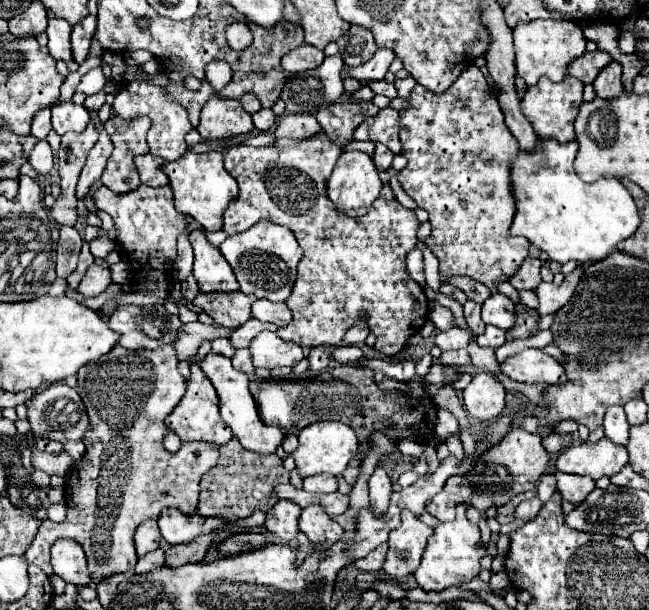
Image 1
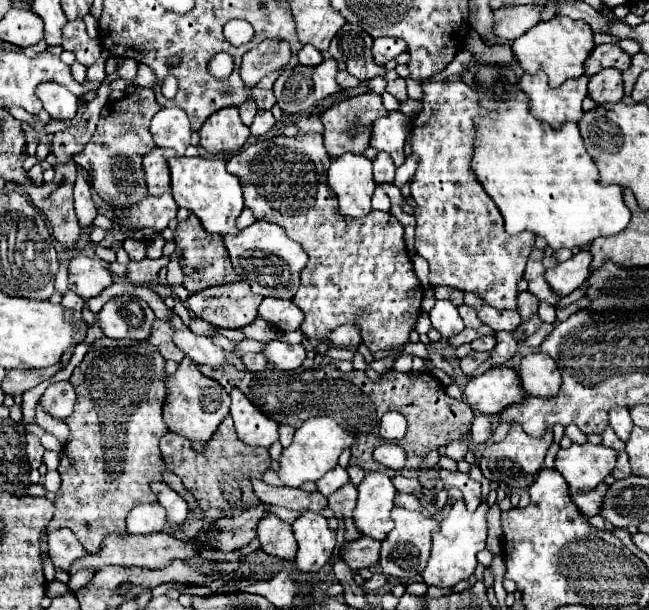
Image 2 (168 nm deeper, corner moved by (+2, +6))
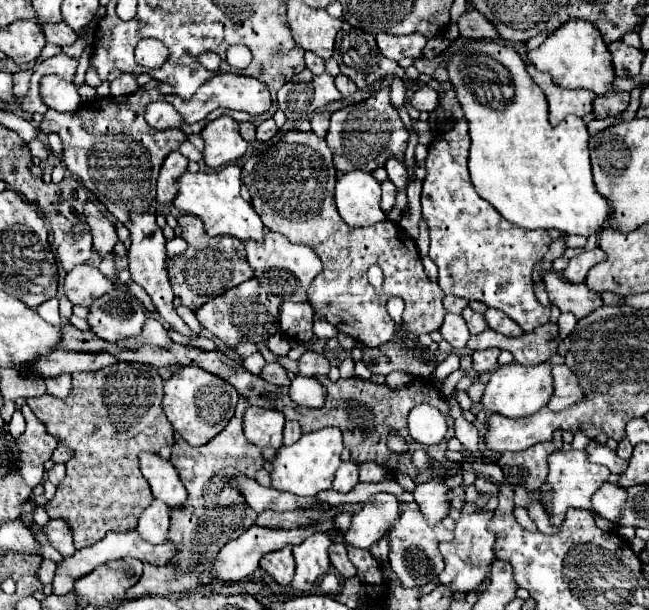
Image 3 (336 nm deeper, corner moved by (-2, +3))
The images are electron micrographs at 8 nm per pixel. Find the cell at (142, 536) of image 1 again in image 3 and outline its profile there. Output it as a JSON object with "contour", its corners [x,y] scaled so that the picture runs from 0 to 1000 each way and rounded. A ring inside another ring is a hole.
{"contour":[[[234,821],[231,831],[225,831],[213,851],[213,877],[228,890],[250,890],[259,877],[262,864],[262,831],[250,821]]]}

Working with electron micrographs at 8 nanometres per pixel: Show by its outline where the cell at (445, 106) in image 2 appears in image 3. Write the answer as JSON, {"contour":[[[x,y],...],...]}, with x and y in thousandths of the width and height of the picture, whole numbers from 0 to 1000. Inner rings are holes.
{"contour":[[[706,195],[696,198],[696,208],[687,215],[678,215],[672,228],[659,241],[656,257],[656,293],[650,307],[650,356],[663,379],[663,425],[675,434],[675,467],[687,484],[715,487],[721,493],[740,493],[758,507],[777,510],[786,523],[792,523],[807,543],[823,543],[829,533],[844,530],[847,507],[835,503],[820,474],[820,441],[823,434],[838,421],[844,411],[851,392],[838,375],[814,379],[798,375],[777,362],[752,330],[746,330],[721,287],[721,244],[724,244],[724,218],[721,218],[721,198]]]}

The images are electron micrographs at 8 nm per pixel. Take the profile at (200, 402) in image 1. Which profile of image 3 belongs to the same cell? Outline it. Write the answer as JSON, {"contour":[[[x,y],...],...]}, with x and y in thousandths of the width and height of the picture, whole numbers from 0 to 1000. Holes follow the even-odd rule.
{"contour":[[[277,602],[277,608],[268,611],[253,628],[253,657],[250,657],[253,677],[265,693],[268,707],[274,707],[299,733],[320,726],[348,700],[348,693],[361,680],[364,661],[367,661],[364,638],[345,621],[308,602]]]}

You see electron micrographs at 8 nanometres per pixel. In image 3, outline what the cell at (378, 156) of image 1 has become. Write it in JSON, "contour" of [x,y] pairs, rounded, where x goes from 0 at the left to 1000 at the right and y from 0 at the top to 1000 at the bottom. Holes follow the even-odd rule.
{"contour":[[[595,293],[595,297],[589,300],[589,330],[586,330],[586,336],[589,336],[589,346],[592,346],[592,349],[598,349],[598,346],[604,343],[607,326],[610,326],[610,316],[613,316],[610,303],[604,303],[604,300],[601,300],[601,293]]]}

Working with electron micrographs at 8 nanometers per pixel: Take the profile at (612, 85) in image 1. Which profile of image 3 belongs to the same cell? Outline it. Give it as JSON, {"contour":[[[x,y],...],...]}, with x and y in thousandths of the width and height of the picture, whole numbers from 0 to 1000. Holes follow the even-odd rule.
{"contour":[[[943,146],[931,156],[921,156],[915,162],[915,185],[921,195],[931,195],[931,192],[940,192],[940,189],[952,189],[958,185],[971,169],[971,156],[961,152],[961,149],[952,149],[952,146]]]}

